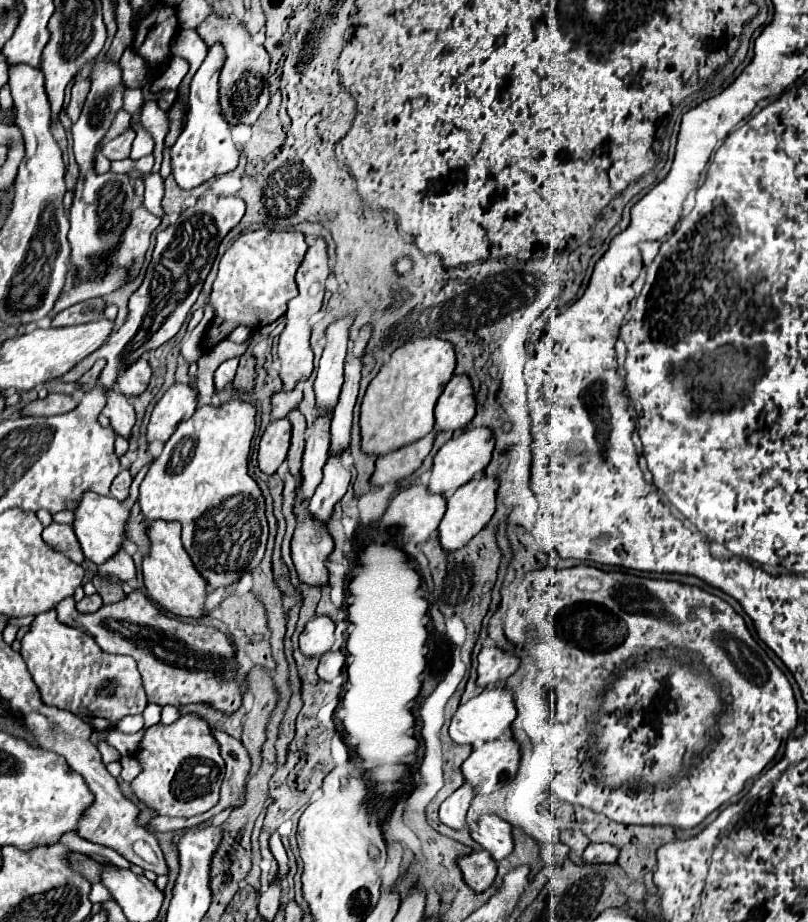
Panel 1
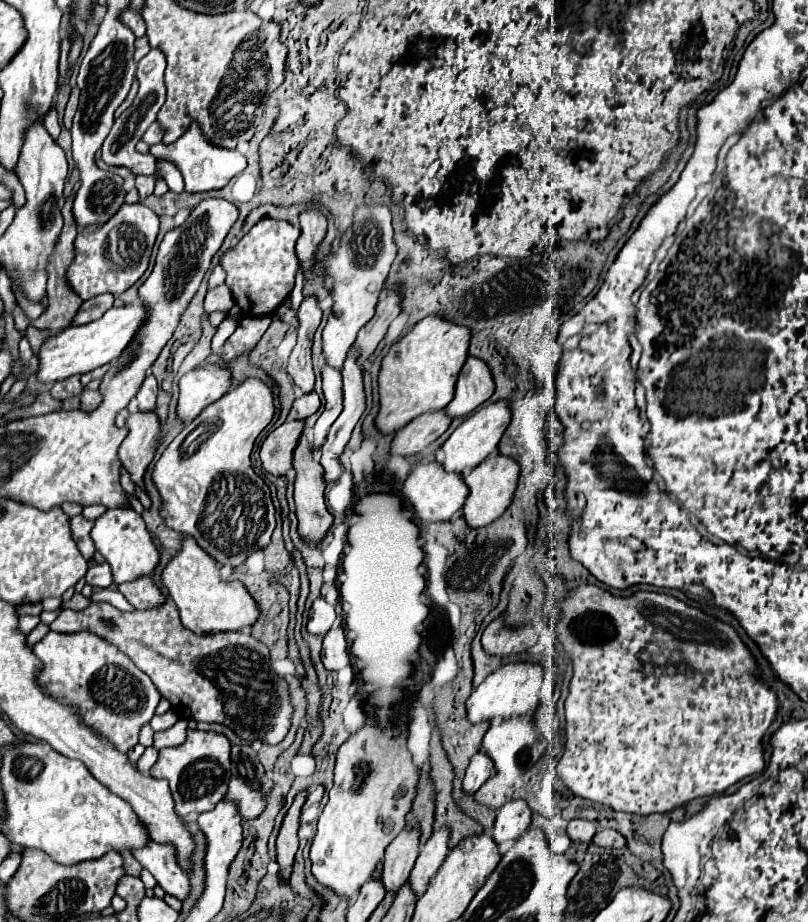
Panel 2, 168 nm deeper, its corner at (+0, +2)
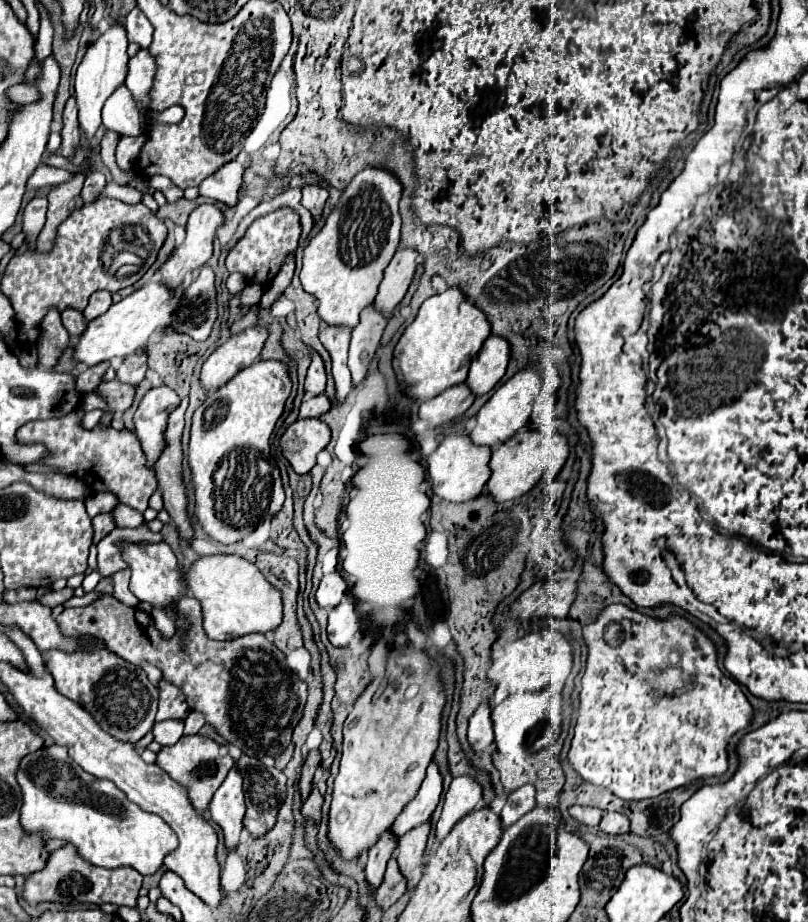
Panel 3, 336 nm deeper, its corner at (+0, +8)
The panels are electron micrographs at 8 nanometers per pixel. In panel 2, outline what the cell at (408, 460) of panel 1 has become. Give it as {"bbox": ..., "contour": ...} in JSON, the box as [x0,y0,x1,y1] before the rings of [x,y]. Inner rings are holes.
{"bbox":[391,410,451,456],"contour":[[[443,410],[417,416],[413,422],[409,422],[405,428],[401,428],[395,434],[391,442],[391,454],[413,456],[423,452],[449,428],[449,424],[451,424],[451,418],[445,416]]]}

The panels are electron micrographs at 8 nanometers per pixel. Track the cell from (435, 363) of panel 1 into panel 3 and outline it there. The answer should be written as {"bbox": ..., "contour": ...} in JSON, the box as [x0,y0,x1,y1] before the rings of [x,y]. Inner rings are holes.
{"bbox":[393,286,491,402],"contour":[[[459,286],[427,298],[395,346],[393,368],[403,392],[423,402],[441,394],[441,390],[465,382],[471,360],[489,334],[491,326],[485,312],[479,310]]]}

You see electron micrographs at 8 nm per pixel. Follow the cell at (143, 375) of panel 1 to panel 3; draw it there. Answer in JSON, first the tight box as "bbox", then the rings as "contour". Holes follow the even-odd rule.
{"bbox":[133,386,181,470],"contour":[[[157,386],[143,396],[133,416],[135,434],[145,452],[147,468],[151,470],[153,470],[153,462],[157,462],[157,458],[161,456],[161,450],[165,450],[163,434],[165,434],[167,418],[179,406],[179,402],[181,398],[171,388]]]}

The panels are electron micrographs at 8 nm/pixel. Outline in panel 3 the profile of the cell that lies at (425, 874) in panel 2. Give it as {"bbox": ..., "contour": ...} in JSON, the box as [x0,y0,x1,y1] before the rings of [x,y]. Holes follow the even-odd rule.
{"bbox":[437,776,481,842],"contour":[[[457,776],[453,778],[447,794],[445,794],[445,806],[441,812],[441,818],[437,822],[437,842],[443,840],[451,832],[451,828],[465,816],[469,810],[473,810],[481,800],[481,784],[473,776]]]}

